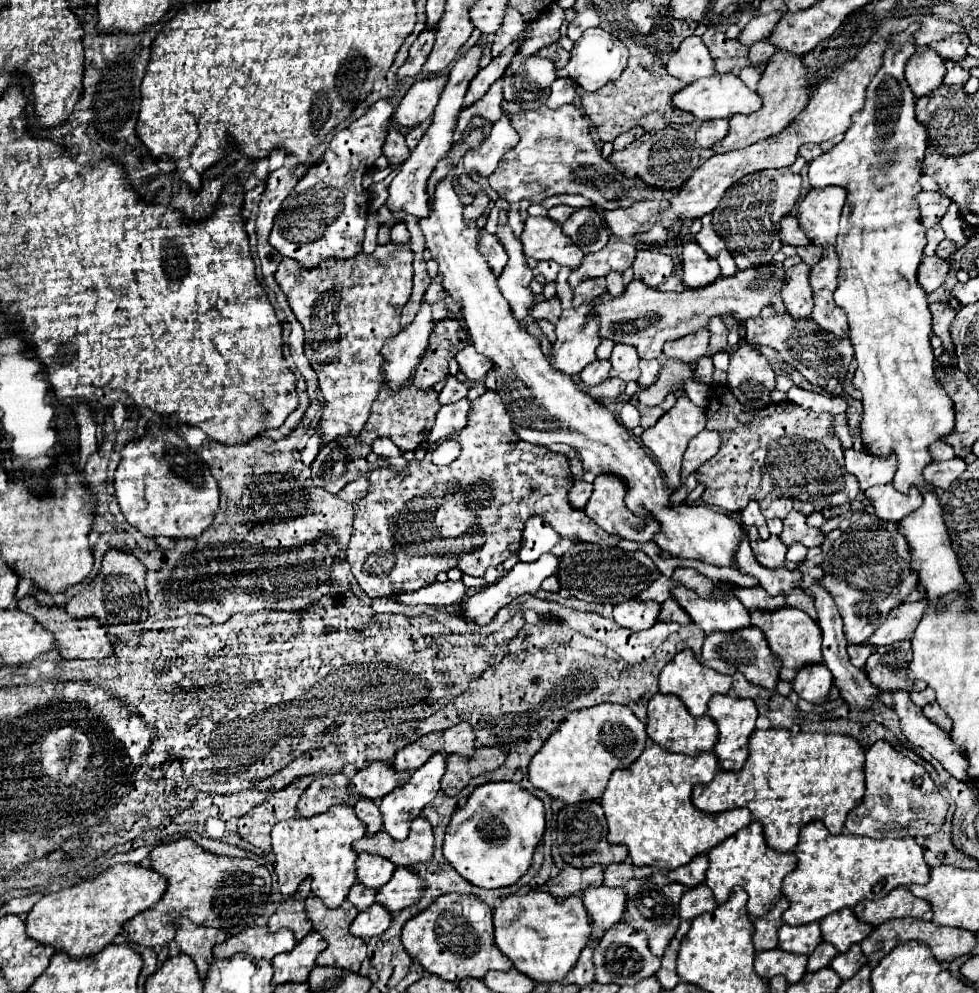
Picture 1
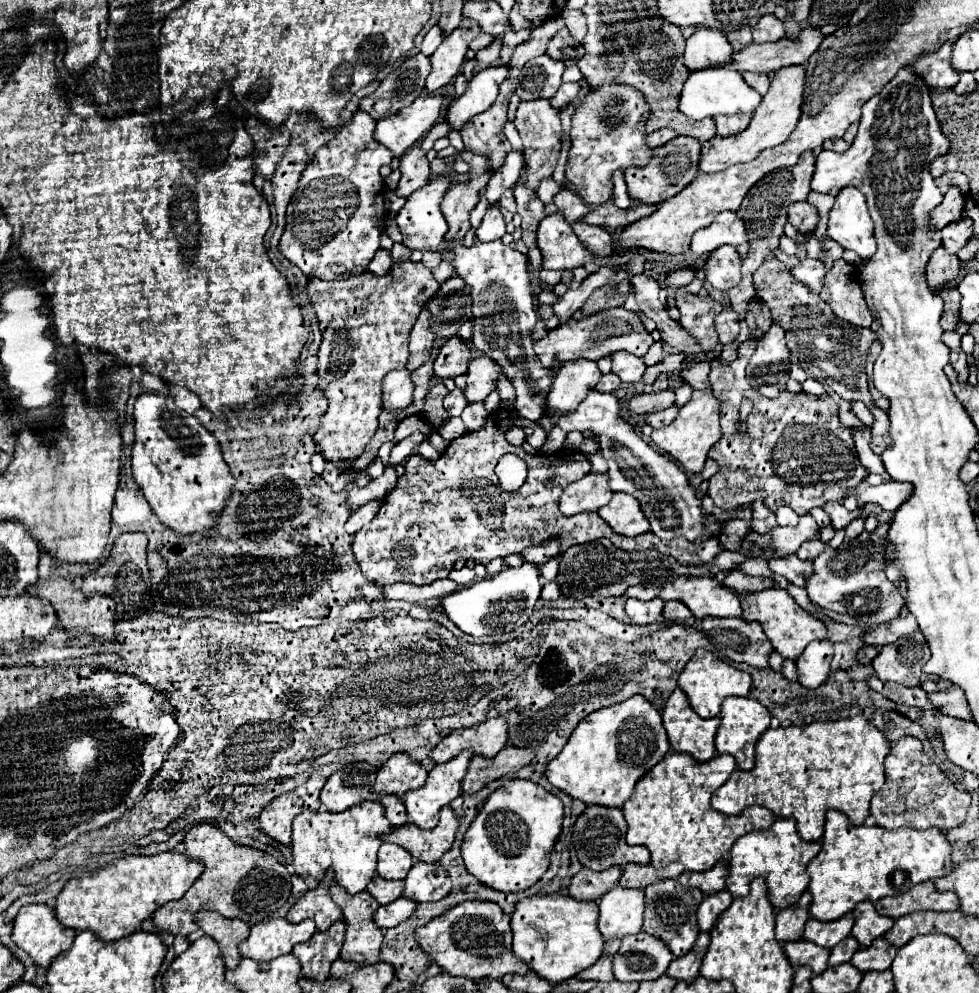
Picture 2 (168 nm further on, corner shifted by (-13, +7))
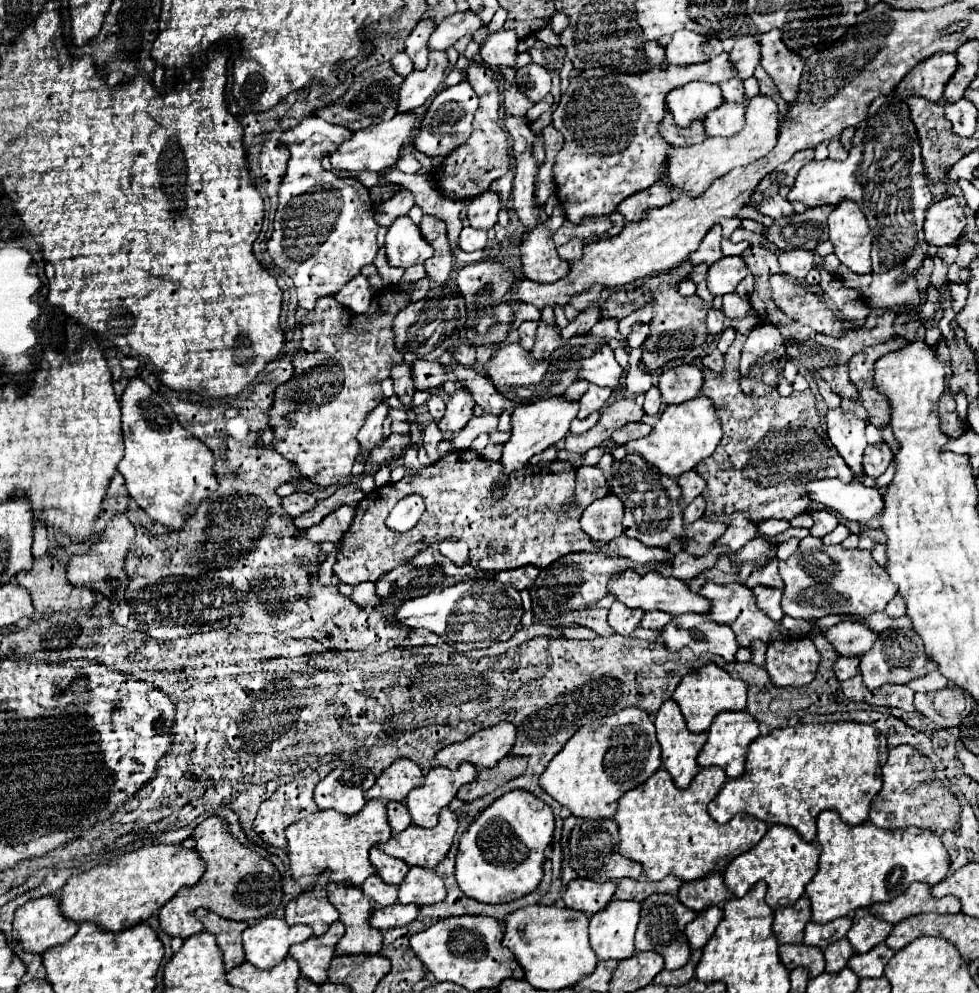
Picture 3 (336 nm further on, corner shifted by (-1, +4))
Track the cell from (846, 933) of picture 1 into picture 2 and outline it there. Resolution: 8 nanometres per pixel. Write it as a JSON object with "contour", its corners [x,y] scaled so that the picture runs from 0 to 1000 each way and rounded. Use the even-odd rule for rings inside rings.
{"contour":[[[883,908],[883,910],[874,912],[870,916],[870,922],[872,922],[870,943],[880,953],[887,953],[887,951],[891,951],[891,947],[903,943],[907,939],[907,935],[911,935],[911,931],[913,931],[911,924],[899,922],[889,908]]]}

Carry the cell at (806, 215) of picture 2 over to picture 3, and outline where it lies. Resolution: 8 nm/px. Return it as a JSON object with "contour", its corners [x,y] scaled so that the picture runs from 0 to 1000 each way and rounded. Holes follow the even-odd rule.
{"contour":[[[770,194],[768,204],[776,210],[778,217],[789,219],[789,221],[797,221],[801,217],[809,217],[811,215],[809,212],[809,206],[801,198],[797,198],[795,194],[789,196],[789,198],[780,198],[778,194]]]}

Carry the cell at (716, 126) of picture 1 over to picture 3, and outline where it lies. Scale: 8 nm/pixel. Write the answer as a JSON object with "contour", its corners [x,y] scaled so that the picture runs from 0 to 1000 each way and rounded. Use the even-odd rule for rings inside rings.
{"contour":[[[737,104],[733,110],[723,114],[723,120],[719,120],[721,134],[731,138],[748,138],[756,134],[760,128],[760,114],[762,106],[758,104]]]}

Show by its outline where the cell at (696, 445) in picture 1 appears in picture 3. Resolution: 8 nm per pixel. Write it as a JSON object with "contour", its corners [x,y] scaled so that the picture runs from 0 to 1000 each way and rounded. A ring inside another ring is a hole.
{"contour":[[[701,474],[699,478],[693,480],[693,488],[697,492],[697,503],[695,503],[695,509],[701,511],[709,505],[709,501],[717,498],[719,494],[719,482],[715,478],[711,478],[711,474]]]}

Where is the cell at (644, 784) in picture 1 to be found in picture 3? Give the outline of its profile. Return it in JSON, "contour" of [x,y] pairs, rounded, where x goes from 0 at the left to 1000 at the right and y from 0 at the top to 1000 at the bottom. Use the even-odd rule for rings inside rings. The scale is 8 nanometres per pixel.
{"contour":[[[735,772],[715,774],[703,795],[693,795],[680,774],[670,776],[658,791],[633,805],[633,817],[627,821],[633,833],[633,861],[656,869],[662,887],[676,887],[680,881],[713,887],[727,877],[740,877],[750,863],[766,857],[784,837],[784,831],[766,821],[754,821],[740,831],[723,821],[723,809],[740,789],[742,780]]]}

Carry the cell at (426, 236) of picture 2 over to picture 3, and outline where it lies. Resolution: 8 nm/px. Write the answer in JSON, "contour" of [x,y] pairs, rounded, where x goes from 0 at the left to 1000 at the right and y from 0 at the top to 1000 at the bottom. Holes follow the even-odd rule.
{"contour":[[[404,221],[394,235],[394,259],[396,267],[417,271],[425,265],[433,265],[441,259],[441,249],[433,243],[427,229],[415,221]]]}

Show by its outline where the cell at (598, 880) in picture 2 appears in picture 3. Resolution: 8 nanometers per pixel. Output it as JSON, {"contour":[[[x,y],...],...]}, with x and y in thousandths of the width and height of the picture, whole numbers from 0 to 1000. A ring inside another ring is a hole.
{"contour":[[[586,885],[582,887],[578,899],[576,899],[576,909],[580,915],[594,917],[597,921],[607,921],[615,915],[621,913],[629,899],[629,889],[609,889],[603,885]]]}

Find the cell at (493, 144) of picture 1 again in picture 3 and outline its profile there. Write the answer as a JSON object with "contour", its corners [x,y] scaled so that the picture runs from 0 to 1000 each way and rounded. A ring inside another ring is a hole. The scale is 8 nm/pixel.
{"contour":[[[496,192],[494,196],[488,196],[484,202],[480,202],[476,215],[480,229],[498,233],[507,227],[509,223],[509,212],[511,212],[511,200],[507,194]]]}

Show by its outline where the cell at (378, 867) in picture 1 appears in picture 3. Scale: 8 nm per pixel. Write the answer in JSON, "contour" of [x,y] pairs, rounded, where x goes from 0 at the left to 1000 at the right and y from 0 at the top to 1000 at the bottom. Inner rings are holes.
{"contour":[[[386,853],[378,855],[378,867],[384,873],[386,881],[392,885],[392,889],[398,889],[398,891],[409,891],[417,879],[417,871],[413,867],[392,861]]]}

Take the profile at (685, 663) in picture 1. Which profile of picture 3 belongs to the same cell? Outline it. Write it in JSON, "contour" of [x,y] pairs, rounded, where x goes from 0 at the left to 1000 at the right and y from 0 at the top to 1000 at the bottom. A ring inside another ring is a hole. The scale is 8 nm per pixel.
{"contour":[[[729,668],[715,672],[715,676],[709,676],[707,680],[701,680],[695,690],[688,696],[688,706],[695,710],[697,720],[703,728],[703,734],[707,738],[723,736],[729,722],[737,716],[760,716],[762,714],[762,696],[764,690],[758,684],[746,682],[740,674],[731,672]]]}

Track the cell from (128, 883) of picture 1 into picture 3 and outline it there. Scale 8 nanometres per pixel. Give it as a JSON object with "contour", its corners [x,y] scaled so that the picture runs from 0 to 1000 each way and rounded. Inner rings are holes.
{"contour":[[[149,851],[127,859],[116,867],[98,871],[96,875],[76,881],[65,891],[61,913],[63,919],[78,927],[94,927],[104,936],[121,940],[149,927],[168,909],[172,909],[182,895],[200,891],[210,877],[210,867],[200,855],[182,851]]]}

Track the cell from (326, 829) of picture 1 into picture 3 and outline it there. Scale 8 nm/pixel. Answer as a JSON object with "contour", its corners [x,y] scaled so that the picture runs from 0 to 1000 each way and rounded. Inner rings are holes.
{"contour":[[[380,805],[374,809],[370,817],[364,821],[349,821],[341,815],[319,819],[292,837],[294,855],[296,855],[296,873],[298,883],[308,895],[319,895],[325,881],[331,877],[339,879],[339,887],[355,887],[360,891],[370,891],[372,885],[384,879],[382,871],[376,865],[378,853],[392,849],[400,843],[400,835],[396,829],[394,809],[388,805]]]}

